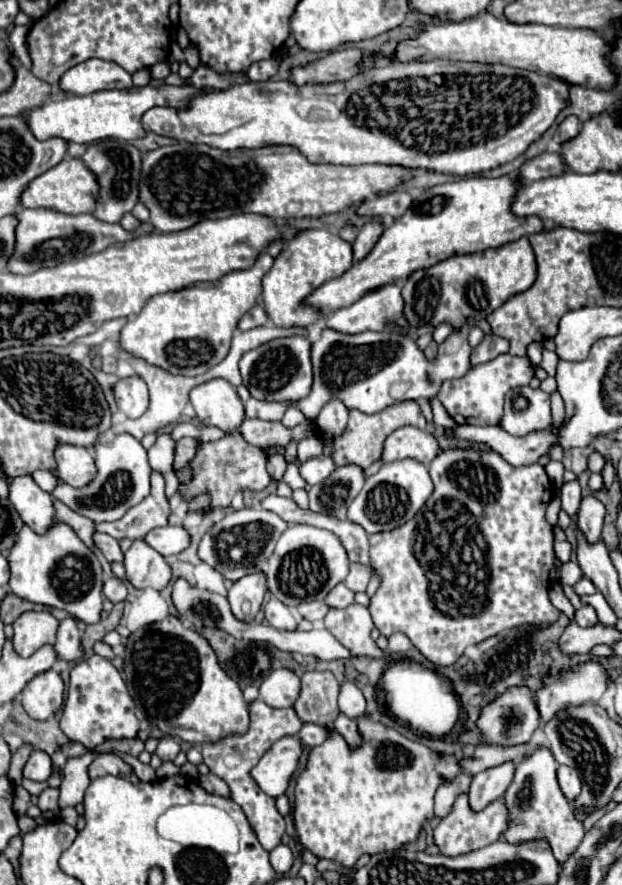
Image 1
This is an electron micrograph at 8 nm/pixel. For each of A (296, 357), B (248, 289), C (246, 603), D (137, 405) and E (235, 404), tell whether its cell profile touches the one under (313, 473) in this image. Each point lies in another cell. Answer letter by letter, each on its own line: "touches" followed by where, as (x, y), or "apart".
A: apart
B: apart
C: apart
D: apart
E: apart

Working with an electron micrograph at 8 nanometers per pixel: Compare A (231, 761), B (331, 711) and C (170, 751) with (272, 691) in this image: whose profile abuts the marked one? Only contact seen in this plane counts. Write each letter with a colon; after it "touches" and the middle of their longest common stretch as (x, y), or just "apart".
A: touches (272, 706)
B: touches (299, 691)
C: apart

